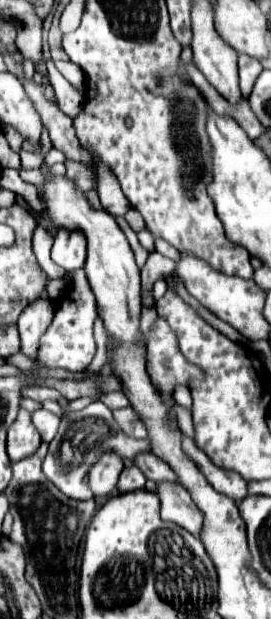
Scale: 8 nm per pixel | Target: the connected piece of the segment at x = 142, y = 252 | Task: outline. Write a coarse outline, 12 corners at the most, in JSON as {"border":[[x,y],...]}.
{"border":[[114,216],[126,235],[139,268],[144,265],[149,252],[141,246],[136,233],[124,217]]}

